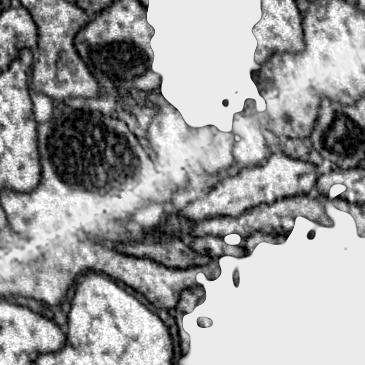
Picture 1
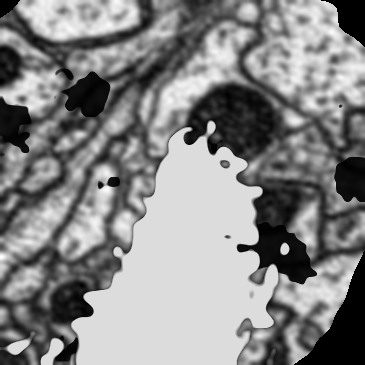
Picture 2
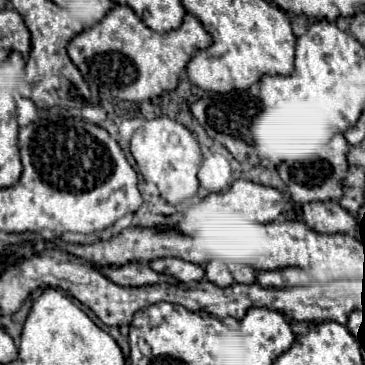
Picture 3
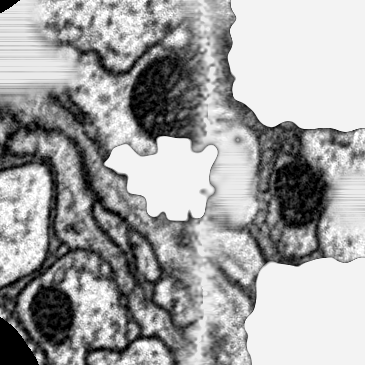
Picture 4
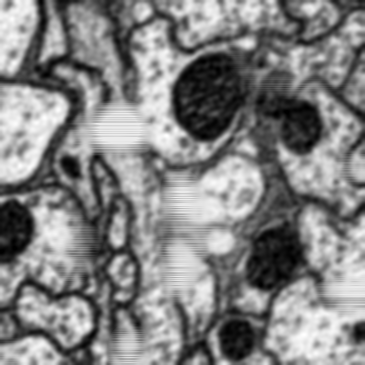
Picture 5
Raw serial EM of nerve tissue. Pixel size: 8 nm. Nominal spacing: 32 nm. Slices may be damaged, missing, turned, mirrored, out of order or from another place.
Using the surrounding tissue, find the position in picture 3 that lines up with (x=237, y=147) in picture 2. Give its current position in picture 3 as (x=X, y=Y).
(x=83, y=136)

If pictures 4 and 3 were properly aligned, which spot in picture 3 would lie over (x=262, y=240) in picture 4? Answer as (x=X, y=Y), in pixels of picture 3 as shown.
(x=253, y=175)

